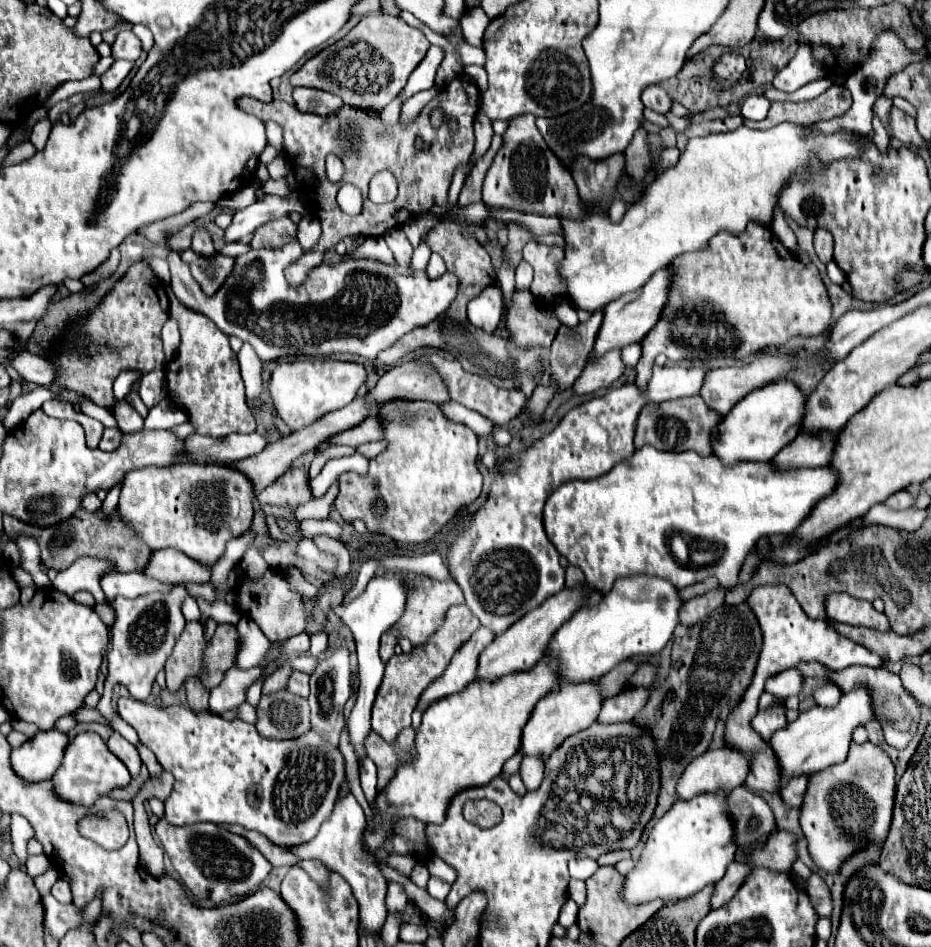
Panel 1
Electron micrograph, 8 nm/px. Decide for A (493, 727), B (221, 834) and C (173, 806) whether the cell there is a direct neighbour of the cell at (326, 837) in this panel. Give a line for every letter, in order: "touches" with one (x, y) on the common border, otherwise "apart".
A: touches (365, 843)
B: apart
C: touches (321, 824)

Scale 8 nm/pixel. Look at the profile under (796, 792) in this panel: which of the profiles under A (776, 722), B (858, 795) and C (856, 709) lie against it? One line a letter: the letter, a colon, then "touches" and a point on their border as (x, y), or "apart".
A: apart
B: touches (805, 792)
C: touches (791, 778)

